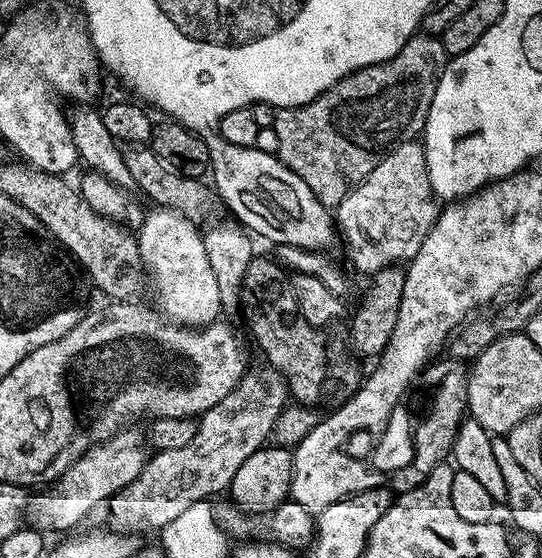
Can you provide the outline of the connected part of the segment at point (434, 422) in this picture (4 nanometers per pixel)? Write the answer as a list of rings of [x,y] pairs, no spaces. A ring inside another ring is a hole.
[[[447,361],[442,367],[443,374],[440,384],[434,389],[432,405],[428,415],[418,423],[413,430],[414,459],[410,468],[403,472],[391,474],[391,488],[398,493],[412,490],[424,481],[424,476],[429,474],[436,465],[443,464],[451,454],[453,441],[457,435],[457,428],[464,420],[468,402],[467,370],[457,362]]]

